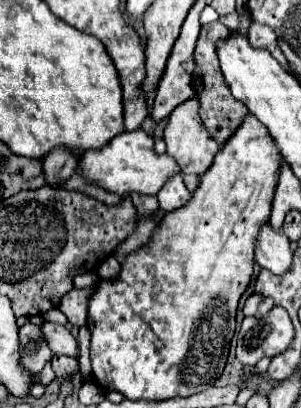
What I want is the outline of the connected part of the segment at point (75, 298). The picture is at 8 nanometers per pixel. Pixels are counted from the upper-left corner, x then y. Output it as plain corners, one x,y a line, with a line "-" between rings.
97,285
93,287
85,287
85,289
73,289
69,291
69,295
65,295
65,299
61,299
59,309
67,315
69,323
81,327
87,321
87,307
89,307
89,295
93,293
93,289
97,289

